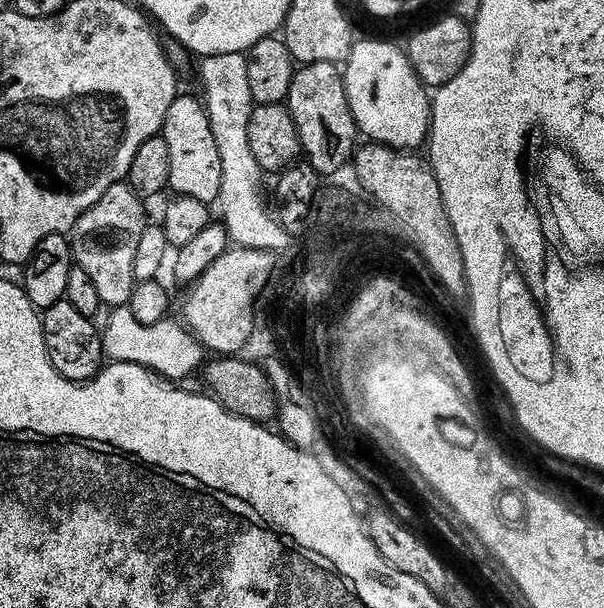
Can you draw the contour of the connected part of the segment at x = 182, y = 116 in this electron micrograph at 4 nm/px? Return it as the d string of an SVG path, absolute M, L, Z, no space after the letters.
M178 94L174 102L170 102L170 110L166 110L162 135L170 149L168 188L182 196L212 202L217 199L222 183L222 162L219 161L218 145L211 132L205 105L197 100Z

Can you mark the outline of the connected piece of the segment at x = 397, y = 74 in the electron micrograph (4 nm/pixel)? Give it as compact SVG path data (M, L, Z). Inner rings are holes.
M357 39L350 51L348 59L343 61L344 85L346 98L350 102L350 114L354 114L354 122L361 137L369 141L385 144L391 148L416 150L427 141L428 123L432 120L432 106L425 85L421 84L408 61L408 53L403 47L391 44L388 40Z

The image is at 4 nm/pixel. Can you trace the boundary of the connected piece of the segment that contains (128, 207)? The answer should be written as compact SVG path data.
M121 182L110 186L110 190L85 210L72 227L70 243L75 267L86 270L105 309L127 305L138 283L134 278L134 250L142 239L146 223L144 204L128 183Z

